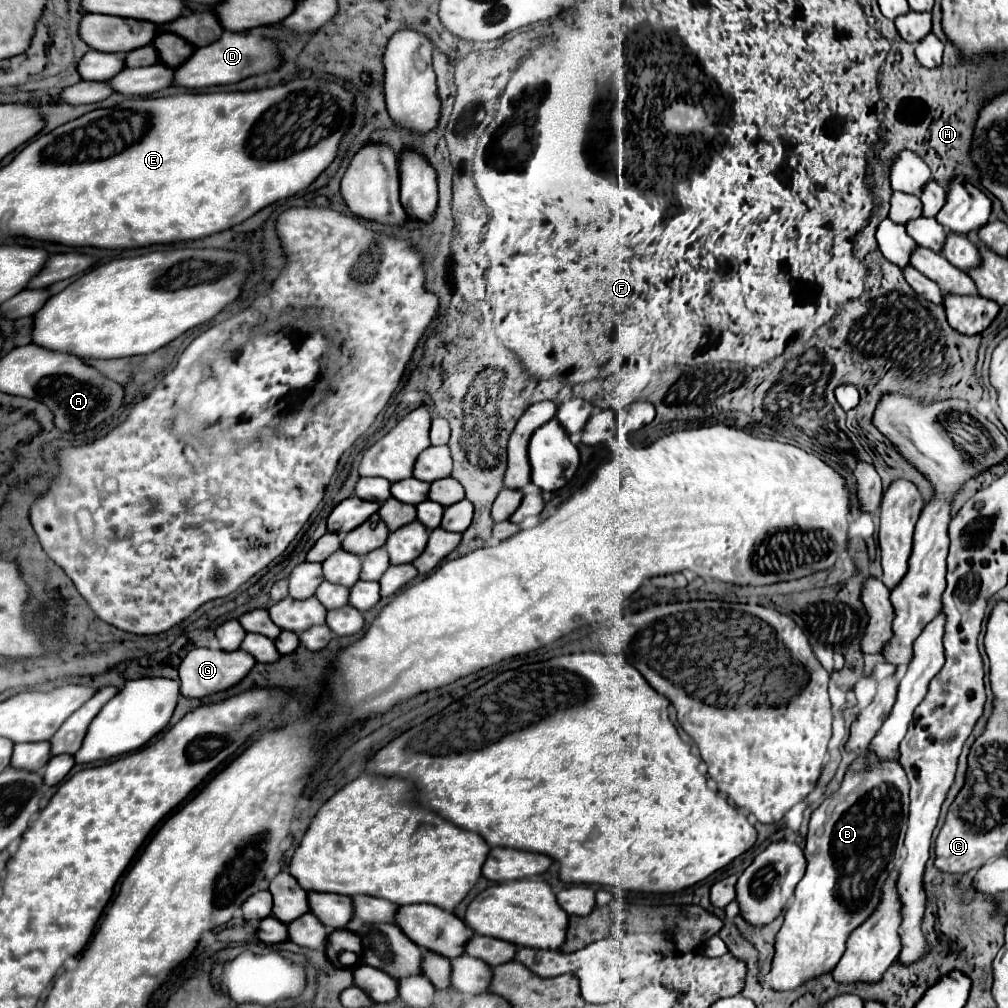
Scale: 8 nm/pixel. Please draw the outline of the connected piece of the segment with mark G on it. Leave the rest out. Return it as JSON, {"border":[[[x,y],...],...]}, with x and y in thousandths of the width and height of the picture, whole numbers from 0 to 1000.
{"border":[[[207,643],[189,645],[178,661],[180,688],[184,692],[201,692],[213,687],[221,687],[233,681],[239,673],[243,673],[243,669],[247,669],[251,661],[253,661],[251,651],[241,645],[235,645],[235,647],[221,647],[221,645],[207,645]]]}

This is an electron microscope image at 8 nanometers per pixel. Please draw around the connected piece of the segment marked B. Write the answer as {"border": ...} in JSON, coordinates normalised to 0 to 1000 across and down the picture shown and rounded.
{"border":[[[890,754],[870,756],[864,766],[856,764],[856,756],[848,756],[834,778],[805,810],[801,825],[801,865],[789,881],[789,889],[779,905],[779,915],[769,929],[769,948],[761,978],[769,984],[789,982],[791,978],[822,966],[838,944],[842,927],[854,919],[874,895],[874,879],[882,871],[884,863],[894,857],[898,841],[898,815],[902,810],[902,774]]]}

